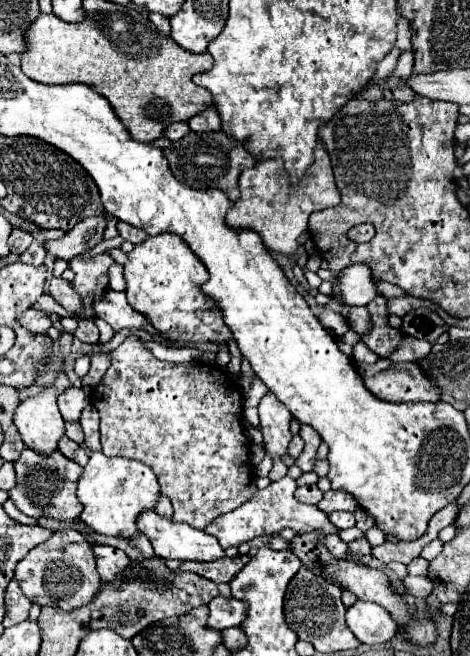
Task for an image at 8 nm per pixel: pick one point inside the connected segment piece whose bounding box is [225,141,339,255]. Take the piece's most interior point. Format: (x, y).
(262, 206)

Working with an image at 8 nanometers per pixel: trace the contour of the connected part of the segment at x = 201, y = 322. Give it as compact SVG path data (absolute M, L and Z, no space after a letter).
M161 233L147 237L143 243L137 243L131 253L127 253L127 263L123 265L123 277L127 283L127 301L135 311L141 311L149 323L167 339L173 339L179 343L179 347L191 345L191 343L205 343L205 341L227 341L231 337L231 331L225 327L217 307L201 295L201 283L209 277L205 271L205 265L189 247L185 247L183 239L173 233Z

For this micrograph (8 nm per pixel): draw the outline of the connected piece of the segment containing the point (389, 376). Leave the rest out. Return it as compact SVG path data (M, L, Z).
M393 363L363 383L381 401L439 401L437 387L421 375L417 363Z

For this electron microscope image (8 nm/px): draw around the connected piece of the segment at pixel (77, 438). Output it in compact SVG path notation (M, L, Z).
M65 422L66 435L72 441L81 444L84 442L84 433L78 422Z

